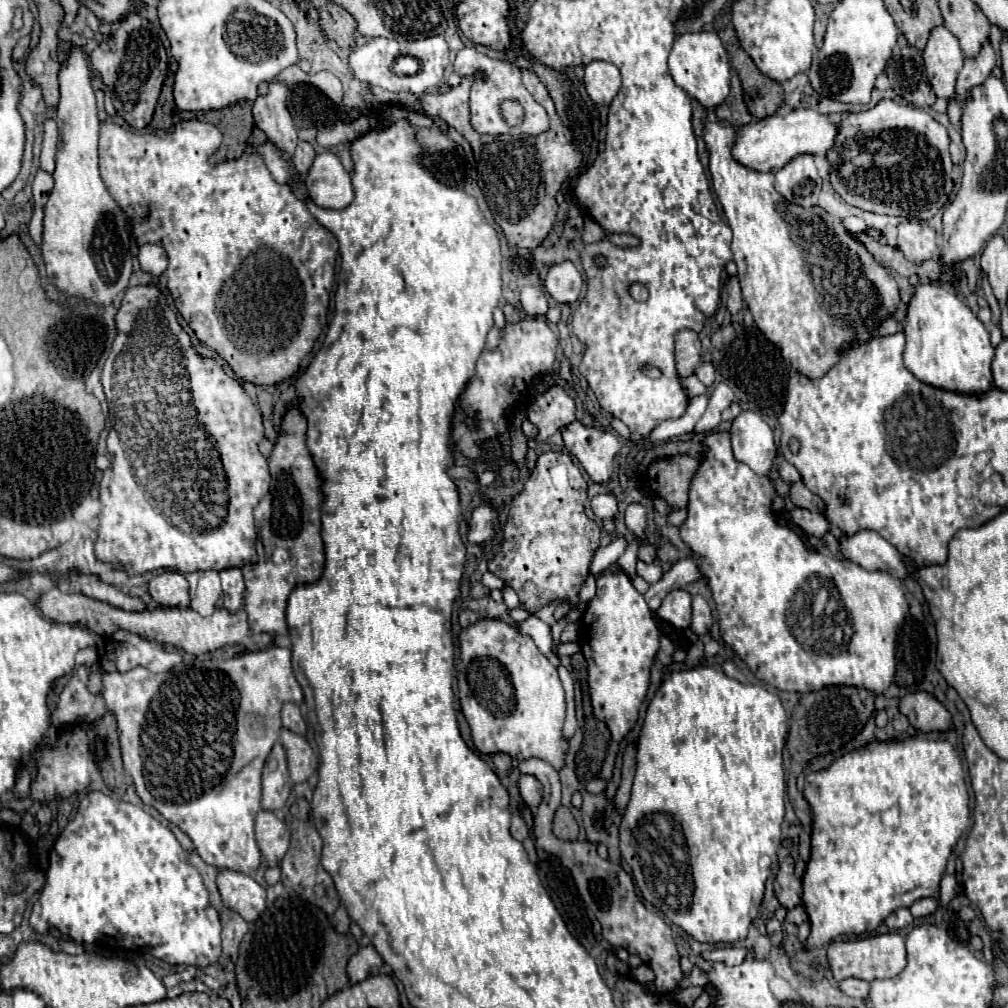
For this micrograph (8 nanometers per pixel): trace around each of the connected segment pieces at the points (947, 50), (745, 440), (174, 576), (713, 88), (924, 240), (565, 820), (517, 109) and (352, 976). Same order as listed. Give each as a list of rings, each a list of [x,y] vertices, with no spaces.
[[[944,25],[934,27],[930,31],[922,57],[924,57],[924,67],[936,97],[942,97],[948,101],[948,117],[952,125],[960,129],[962,105],[956,93],[956,79],[964,65],[964,53],[960,49],[956,35]]]
[[[742,411],[728,433],[736,461],[748,465],[756,475],[768,475],[776,457],[774,435],[768,423],[754,411]]]
[[[164,571],[150,579],[148,593],[152,601],[160,607],[176,607],[176,609],[188,609],[190,597],[188,597],[188,581],[178,571]]]
[[[698,31],[698,33],[684,33],[674,41],[670,51],[668,69],[674,83],[684,89],[690,97],[698,99],[702,107],[712,109],[720,105],[730,91],[730,63],[726,57],[726,49],[720,37],[714,31]]]
[[[904,221],[898,225],[898,245],[910,261],[922,263],[936,253],[936,231],[926,221]]]
[[[558,807],[556,815],[554,815],[552,829],[554,829],[554,835],[562,841],[576,841],[578,839],[578,823],[568,807]]]
[[[504,101],[502,103],[502,115],[508,125],[518,125],[522,121],[522,107],[516,101]]]
[[[372,945],[360,949],[356,955],[352,955],[347,965],[347,973],[351,984],[362,982],[370,975],[378,975],[382,967],[382,957],[376,953]]]

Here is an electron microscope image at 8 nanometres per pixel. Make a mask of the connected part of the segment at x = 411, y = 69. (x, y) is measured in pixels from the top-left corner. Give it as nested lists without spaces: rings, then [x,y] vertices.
[[[400,55],[394,61],[394,71],[398,75],[416,75],[420,71],[420,63],[414,57],[410,57],[410,55]]]

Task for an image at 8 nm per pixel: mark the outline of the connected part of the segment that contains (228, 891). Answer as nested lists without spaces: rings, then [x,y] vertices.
[[[220,869],[218,889],[224,905],[238,911],[246,921],[256,921],[268,909],[266,889],[258,885],[250,875]]]

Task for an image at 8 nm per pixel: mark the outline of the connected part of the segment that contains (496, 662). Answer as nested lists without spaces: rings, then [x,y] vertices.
[[[492,617],[478,619],[476,623],[460,631],[458,643],[460,643],[460,661],[462,661],[458,671],[460,705],[472,729],[474,747],[482,755],[506,753],[516,761],[538,757],[550,763],[556,771],[560,771],[566,763],[568,739],[562,735],[562,725],[566,719],[566,701],[556,667],[540,653],[532,637],[520,633],[516,627],[512,627],[502,619],[492,619]]]

